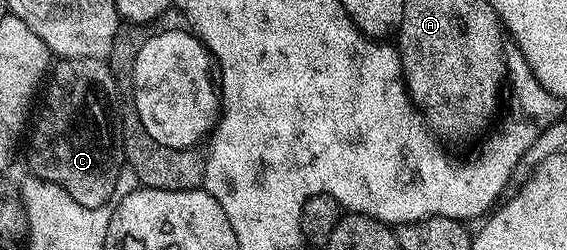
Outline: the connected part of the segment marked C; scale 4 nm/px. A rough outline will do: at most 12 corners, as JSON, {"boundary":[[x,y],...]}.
{"boundary":[[103,59],[54,66],[30,172],[81,207],[125,167]]}

